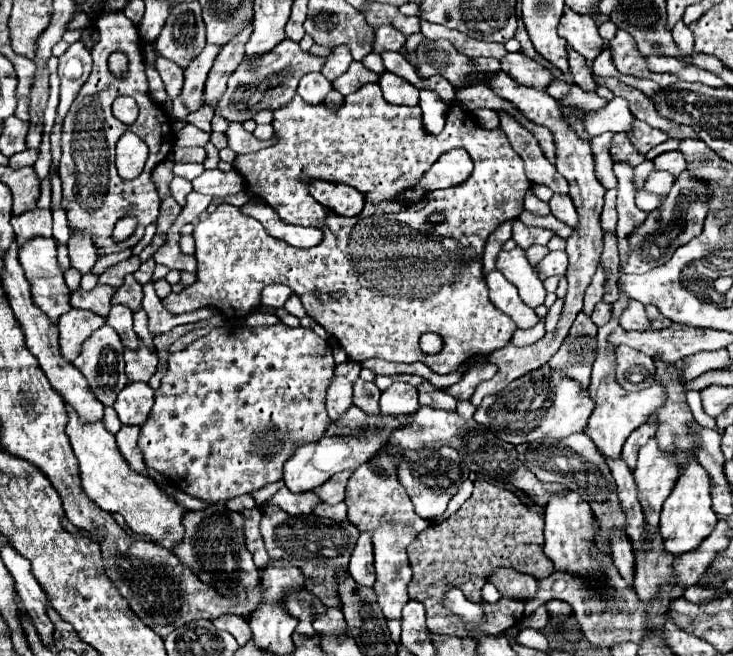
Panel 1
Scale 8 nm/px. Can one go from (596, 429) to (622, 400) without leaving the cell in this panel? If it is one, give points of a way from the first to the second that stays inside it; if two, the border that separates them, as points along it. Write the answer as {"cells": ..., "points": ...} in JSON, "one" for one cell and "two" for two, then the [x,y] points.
{"cells":"one","points":[[613,420]]}

